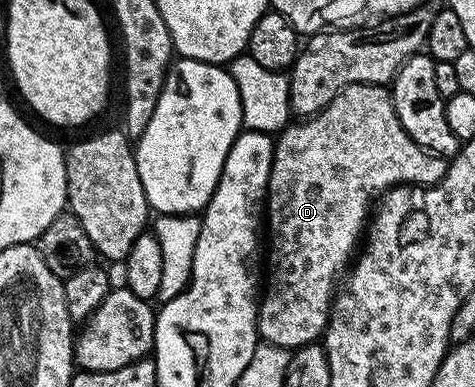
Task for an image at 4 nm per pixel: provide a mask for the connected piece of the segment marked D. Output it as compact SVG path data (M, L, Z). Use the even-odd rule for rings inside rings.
M378 83L349 85L345 89L341 89L337 93L337 97L333 97L333 101L329 101L329 105L325 105L325 109L321 109L317 114L304 118L302 121L295 122L278 132L275 139L273 165L269 173L269 185L267 186L267 198L265 200L265 227L266 230L267 227L271 230L271 248L267 251L267 263L265 259L265 286L262 288L259 299L260 340L288 349L309 346L327 330L327 319L331 315L331 304L337 294L337 284L344 272L348 270L349 264L364 238L365 228L368 226L369 216L373 211L373 204L379 196L391 187L430 185L441 181L441 177L445 177L448 165L448 160L442 159L439 155L434 155L432 151L426 151L424 147L417 145L417 141L413 141L413 137L409 137L409 133L405 133L405 129L397 117L397 109L393 109L390 90Z

